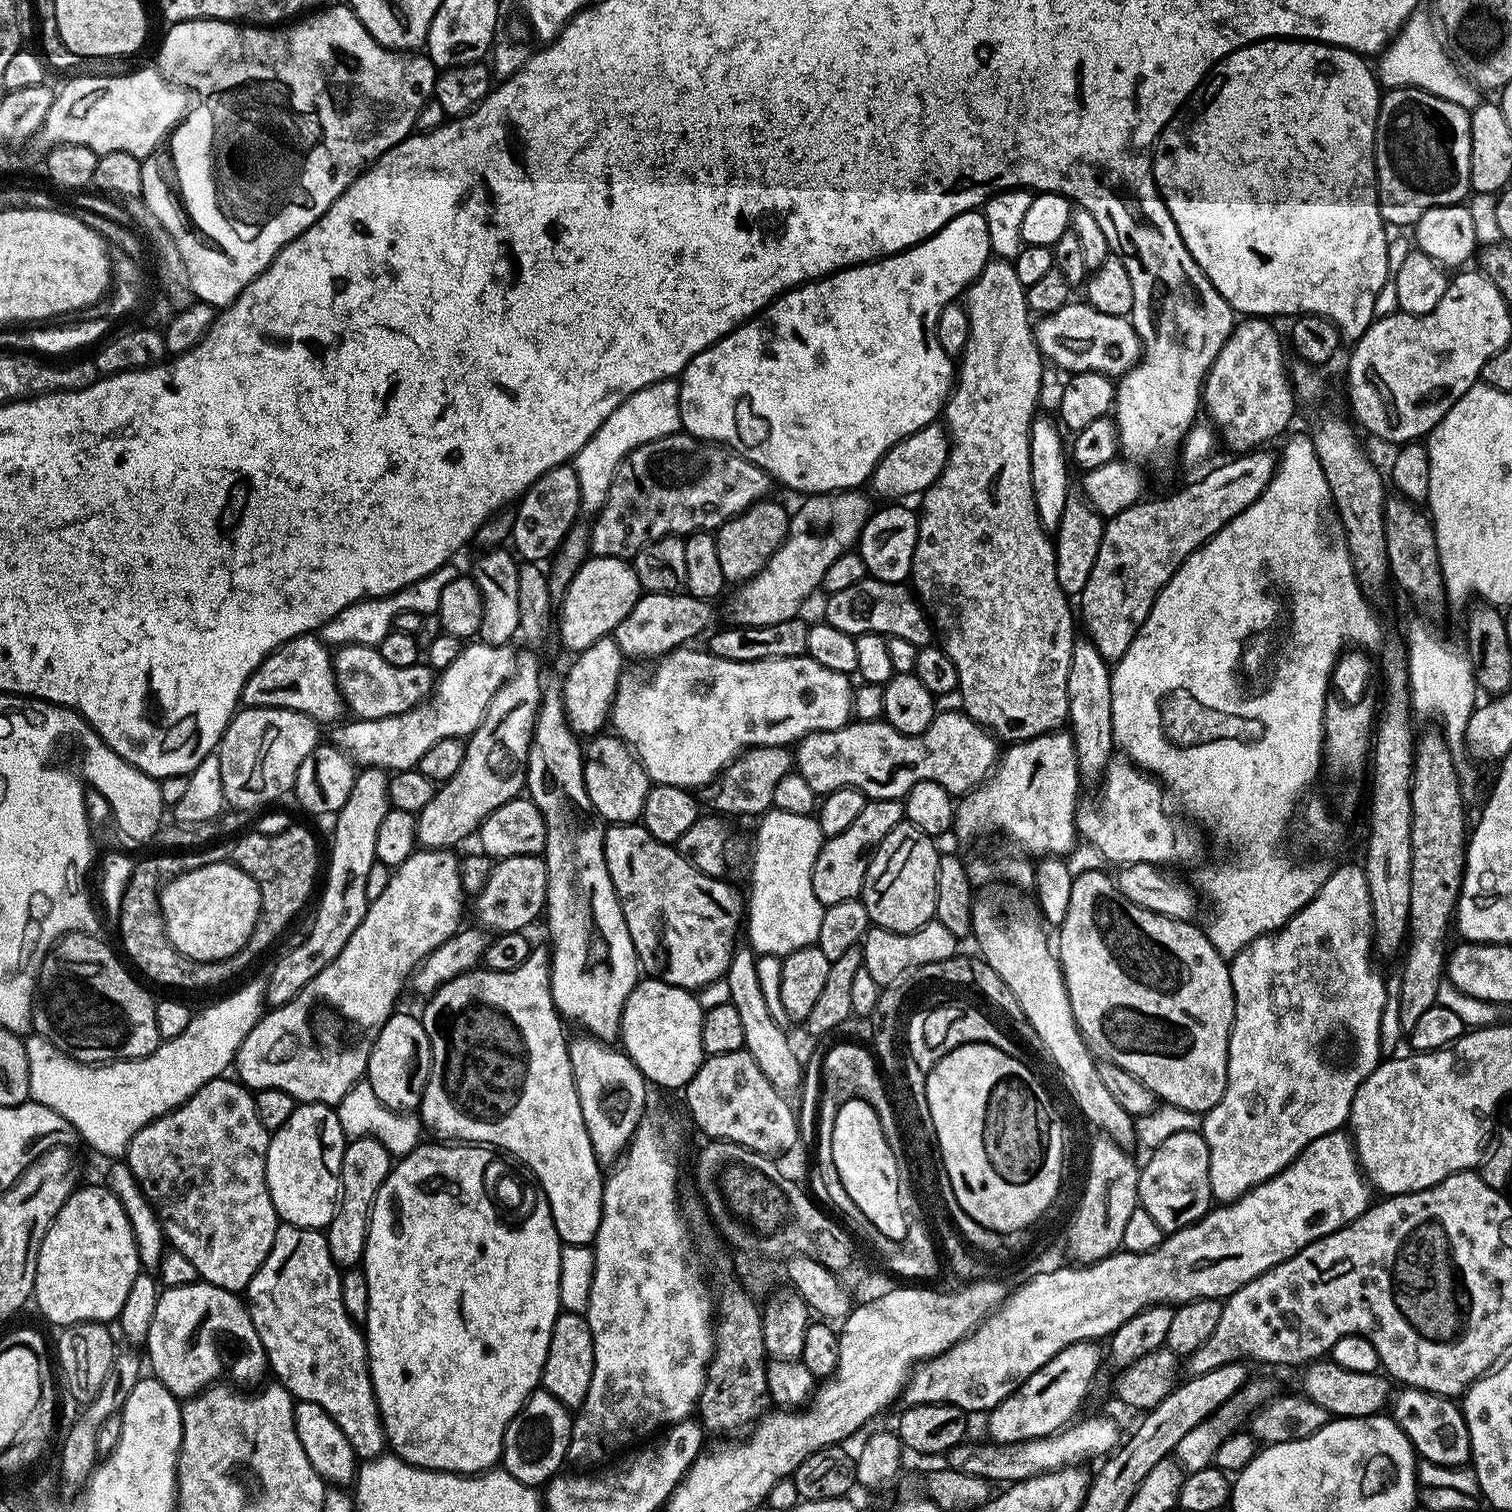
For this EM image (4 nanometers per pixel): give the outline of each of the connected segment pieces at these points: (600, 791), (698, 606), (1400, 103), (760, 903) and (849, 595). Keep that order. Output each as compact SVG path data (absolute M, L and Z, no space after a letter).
M596 734L583 749L584 781L596 813L609 825L635 824L644 815L644 803L650 787L646 770L635 752L615 734Z
M649 592L641 595L630 614L626 614L622 622L618 622L614 635L625 658L659 658L692 642L695 636L703 637L713 627L712 607L709 601L699 600L696 596L674 592Z
M1393 88L1383 93L1380 101L1380 113L1376 116L1376 186L1380 194L1380 213L1385 225L1408 224L1415 225L1422 218L1422 214L1431 207L1442 207L1446 204L1461 203L1469 195L1472 183L1470 182L1470 112L1446 98L1436 97L1420 88Z
M772 808L759 817L756 828L756 849L752 852L752 889L746 892L746 936L748 932L747 943L750 945L753 953L760 956L779 956L781 958L788 956L794 950L799 948L810 948L815 945L818 938L818 929L822 927L822 914L826 905L818 902L818 894L814 894L814 862L820 858L820 848L825 842L826 837L820 829L819 819L815 815L803 816L802 814L790 814L781 808Z
M865 578L846 590L831 593L827 599L823 619L846 634L858 637L867 632L878 632L885 638L906 638L906 642L914 642L918 646L933 643L934 629L924 609L920 607L919 599L904 584Z

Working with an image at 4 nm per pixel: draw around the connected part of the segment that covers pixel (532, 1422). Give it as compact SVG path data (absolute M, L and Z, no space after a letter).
M537 1390L529 1396L519 1414L506 1426L502 1467L518 1482L544 1486L565 1467L572 1433L573 1413L554 1394Z

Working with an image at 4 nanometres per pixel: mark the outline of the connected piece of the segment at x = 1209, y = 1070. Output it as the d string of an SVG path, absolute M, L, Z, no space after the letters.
M1077 871L1072 878L1072 885L1070 886L1070 910L1066 910L1066 918L1060 925L1058 925L1058 932L1060 932L1060 948L1058 944L1058 959L1060 962L1060 969L1064 971L1064 985L1068 991L1070 998L1070 1006L1072 1013L1076 1019L1076 1024L1080 1027L1080 1033L1084 1035L1085 1042L1088 1047L1092 1049L1093 1053L1101 1061L1116 1064L1122 1070L1126 1070L1130 1074L1134 1074L1134 1078L1138 1078L1138 1082L1142 1082L1147 1086L1152 1093L1155 1094L1157 1101L1168 1104L1173 1104L1176 1108L1185 1108L1188 1112L1197 1112L1203 1114L1210 1111L1222 1098L1222 1094L1228 1085L1228 1043L1230 1042L1230 1034L1232 1033L1232 1023L1236 1017L1236 1003L1234 1002L1234 986L1232 985L1232 969L1229 961L1222 954L1218 954L1218 950L1214 950L1214 946L1210 942L1207 931L1203 927L1199 928L1199 923L1189 922L1187 920L1175 920L1174 918L1166 918L1162 914L1154 914L1154 910L1142 910L1142 906L1134 906L1134 902L1130 902L1130 898L1126 898L1116 885L1115 879L1111 875L1108 876L1104 872L1079 872Z

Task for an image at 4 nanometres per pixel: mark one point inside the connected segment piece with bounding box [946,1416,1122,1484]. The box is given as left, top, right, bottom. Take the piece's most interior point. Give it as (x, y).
(1082, 1440)

